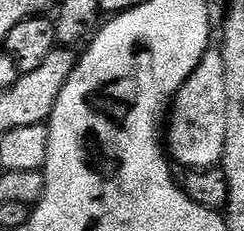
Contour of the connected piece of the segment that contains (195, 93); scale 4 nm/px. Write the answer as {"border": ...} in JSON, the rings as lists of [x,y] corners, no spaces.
{"border":[[[210,51],[203,55],[199,67],[183,83],[183,87],[173,98],[171,116],[167,121],[167,153],[174,162],[185,165],[186,170],[211,169],[222,164],[227,143],[227,78],[223,67],[223,55]]]}

